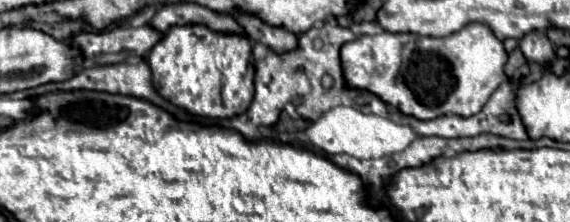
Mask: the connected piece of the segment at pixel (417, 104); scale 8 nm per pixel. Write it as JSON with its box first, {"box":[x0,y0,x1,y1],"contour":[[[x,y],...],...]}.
{"box":[341,24,507,120],"contour":[[[469,24],[445,38],[419,34],[361,36],[341,48],[343,74],[351,88],[369,90],[389,106],[419,120],[445,114],[473,116],[489,100],[493,90],[507,80],[503,66],[507,52],[485,24]]]}

